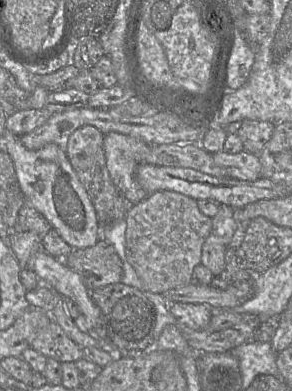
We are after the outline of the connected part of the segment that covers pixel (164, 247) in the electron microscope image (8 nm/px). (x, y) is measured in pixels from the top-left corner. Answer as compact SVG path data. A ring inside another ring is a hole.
M157 191L132 205L125 220L126 258L140 278L143 291L163 294L170 289L191 283L193 270L201 263L202 246L212 233L212 218L199 210L197 200L174 191Z

